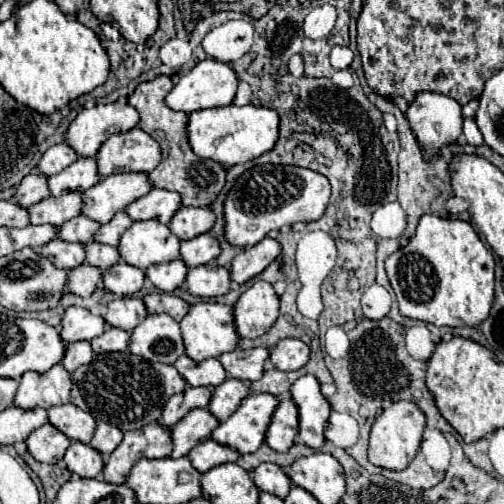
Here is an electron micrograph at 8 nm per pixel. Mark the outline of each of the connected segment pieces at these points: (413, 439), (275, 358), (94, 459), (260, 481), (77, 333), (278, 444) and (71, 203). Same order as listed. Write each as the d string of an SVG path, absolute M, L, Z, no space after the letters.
M397 401L389 409L385 409L371 427L371 441L369 441L369 461L383 469L403 471L417 455L423 431L425 431L425 413L413 401Z
M281 339L269 359L279 371L297 371L309 361L309 347L301 339Z
M73 441L63 457L67 469L79 477L97 477L103 471L103 455L81 441Z
M261 463L255 471L253 471L253 481L257 483L257 487L261 491L273 493L281 499L287 497L289 489L291 489L291 479L289 475L275 463Z
M69 307L63 315L63 327L61 327L61 337L71 343L71 341L91 341L107 331L107 323L103 317L93 315L91 311L83 307Z
M283 399L279 401L271 425L267 429L267 439L265 443L269 447L273 447L279 453L285 453L291 449L291 445L295 443L295 437L299 433L299 411L295 401L291 399Z
M69 191L61 197L47 197L35 203L33 207L29 207L31 223L33 225L43 225L43 223L61 225L73 219L75 215L79 215L81 207L83 207L83 199L81 199L81 193L77 191Z

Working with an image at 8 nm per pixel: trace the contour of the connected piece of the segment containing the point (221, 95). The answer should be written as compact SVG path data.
M205 59L201 63L197 63L191 71L187 71L185 75L179 77L179 81L175 83L175 87L171 89L171 93L167 95L167 105L175 111L185 111L185 113L193 113L199 109L209 109L209 107L225 107L231 105L237 93L237 73L221 61L215 59Z

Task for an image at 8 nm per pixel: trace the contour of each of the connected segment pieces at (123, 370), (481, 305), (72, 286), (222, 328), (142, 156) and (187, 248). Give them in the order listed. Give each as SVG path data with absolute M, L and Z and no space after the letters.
M101 353L73 373L71 401L83 411L89 411L97 421L113 421L113 425L121 427L121 431L133 431L155 423L161 417L167 399L185 391L185 387L185 379L173 365L151 363L133 353Z
M421 215L415 235L385 261L399 311L405 317L447 327L477 327L493 303L495 259L475 229L461 219Z
M81 265L69 271L69 291L79 295L79 297L89 297L95 289L97 283L101 281L103 271L99 267L93 265Z
M197 303L197 305L193 305L189 309L189 313L181 319L181 333L183 333L187 355L197 363L203 359L219 357L227 351L233 351L239 341L235 317L233 317L233 307L223 305L223 303Z
M131 129L121 135L111 135L95 155L99 175L113 173L151 173L161 161L159 143L143 129Z
M211 233L199 235L197 239L181 241L181 259L187 263L187 267L205 265L205 263L217 259L219 253L221 253L219 241Z

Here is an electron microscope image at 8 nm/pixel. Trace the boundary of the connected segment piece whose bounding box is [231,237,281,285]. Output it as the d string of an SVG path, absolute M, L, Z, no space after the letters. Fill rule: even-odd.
M265 237L261 243L247 247L231 263L231 279L243 285L245 281L259 275L269 263L281 255L281 243L273 237Z

